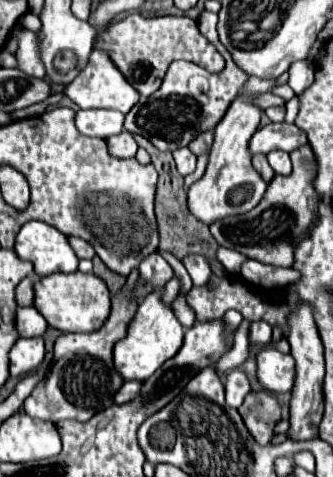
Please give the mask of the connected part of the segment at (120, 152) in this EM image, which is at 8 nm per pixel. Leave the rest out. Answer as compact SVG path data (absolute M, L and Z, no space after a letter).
M123 130L119 136L107 138L105 142L107 142L109 154L115 158L133 158L137 152L137 142L127 130Z

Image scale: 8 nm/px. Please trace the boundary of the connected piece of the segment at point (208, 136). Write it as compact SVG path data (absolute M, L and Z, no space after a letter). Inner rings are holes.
M207 130L207 132L203 132L203 134L197 134L197 136L191 140L189 148L199 156L199 154L207 152L207 150L211 148L211 144L213 144L213 132Z

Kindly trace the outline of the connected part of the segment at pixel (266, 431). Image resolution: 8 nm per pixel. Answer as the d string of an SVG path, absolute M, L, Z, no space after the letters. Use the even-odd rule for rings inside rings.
M265 390L251 392L241 406L241 418L259 446L265 446L273 438L273 426L277 424L279 416L281 408L277 400Z

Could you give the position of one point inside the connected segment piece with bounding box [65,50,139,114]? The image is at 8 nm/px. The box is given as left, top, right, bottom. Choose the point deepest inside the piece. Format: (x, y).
(99, 86)

